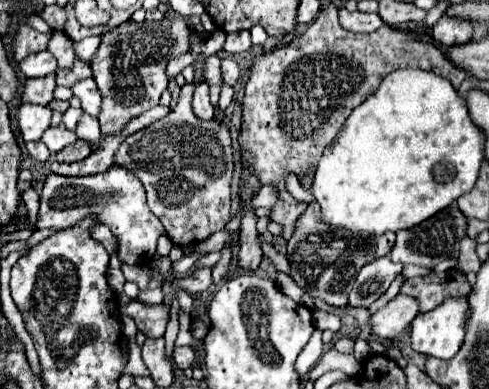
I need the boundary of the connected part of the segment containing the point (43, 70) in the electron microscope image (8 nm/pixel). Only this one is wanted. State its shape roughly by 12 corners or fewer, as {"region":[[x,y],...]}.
{"region":[[49,51],[25,57],[19,69],[25,77],[45,77],[57,71]]}

